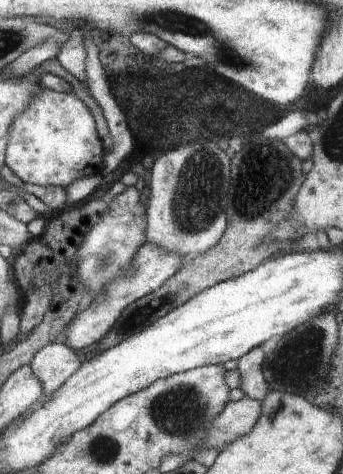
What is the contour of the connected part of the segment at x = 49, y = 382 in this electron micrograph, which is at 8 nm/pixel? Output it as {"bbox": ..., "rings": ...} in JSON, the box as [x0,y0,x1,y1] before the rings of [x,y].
{"bbox":[29,342,82,399],"rings":[[[55,342],[39,350],[29,366],[41,384],[45,399],[49,399],[60,385],[81,369],[82,363],[72,349]]]}

